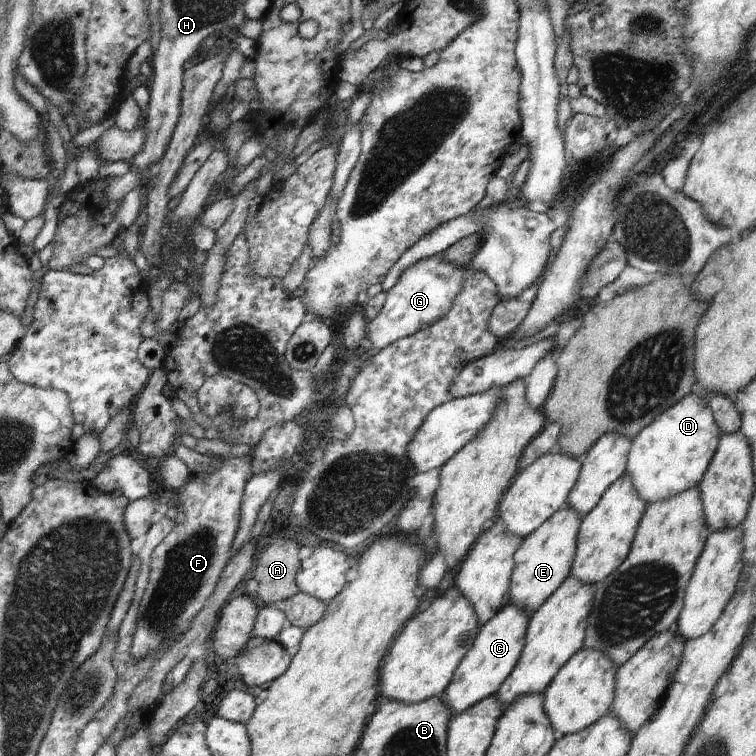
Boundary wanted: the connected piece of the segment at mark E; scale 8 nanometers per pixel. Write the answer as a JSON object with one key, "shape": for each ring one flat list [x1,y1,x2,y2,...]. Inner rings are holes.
{"shape":[[567,504,533,534,524,538,514,556,515,568,510,590,511,603,533,613,539,610,567,580,574,568,575,557,578,556,578,538,582,520,582,516]]}

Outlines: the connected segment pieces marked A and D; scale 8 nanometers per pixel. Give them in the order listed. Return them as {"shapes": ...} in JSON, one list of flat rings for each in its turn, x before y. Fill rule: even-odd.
{"shapes":[[[285,539,270,544,259,553,253,568,255,580,259,582,259,596,269,605,302,592,298,583,298,572,302,568,299,550,298,542]],[[689,393,633,439,626,472,647,504,698,486,717,452,719,429,705,399]]]}

